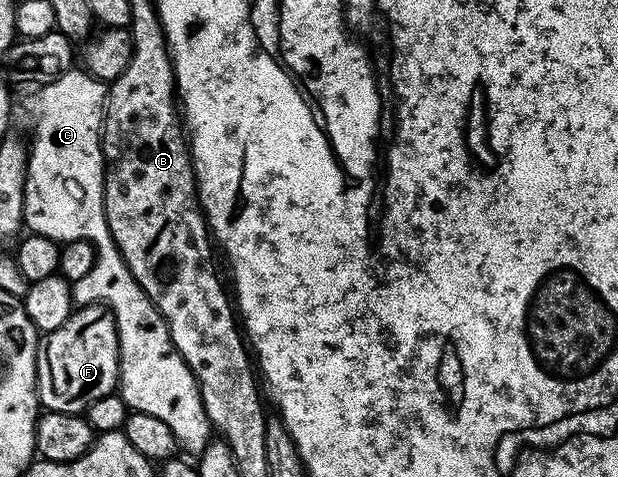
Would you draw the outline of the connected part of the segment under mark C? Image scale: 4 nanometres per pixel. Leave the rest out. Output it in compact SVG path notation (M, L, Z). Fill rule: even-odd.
M73 69L62 73L62 77L58 77L53 83L45 83L39 88L40 91L32 99L32 119L36 122L36 136L30 139L30 150L28 152L28 176L26 177L26 189L24 190L24 222L27 230L33 235L41 235L42 237L50 237L58 244L69 243L70 241L82 241L83 239L91 243L96 249L96 260L90 269L90 273L86 273L80 280L71 284L72 301L76 305L85 304L103 304L112 311L113 317L116 319L117 339L120 342L120 377L118 394L124 399L124 403L132 411L141 411L142 413L150 413L150 417L158 417L158 421L166 421L166 425L170 425L170 433L174 433L177 444L181 448L184 447L193 453L199 453L206 449L206 445L210 441L210 424L206 417L206 409L202 405L202 397L200 390L196 384L196 378L191 369L186 365L186 361L178 353L178 349L174 345L174 341L168 332L168 323L160 316L160 311L150 301L150 297L138 285L138 281L134 281L134 277L130 273L130 269L126 265L126 261L120 255L116 243L112 239L112 234L108 228L106 221L106 213L104 212L104 148L100 145L100 133L104 121L104 101L106 98L106 87L101 80L89 75L83 69Z

